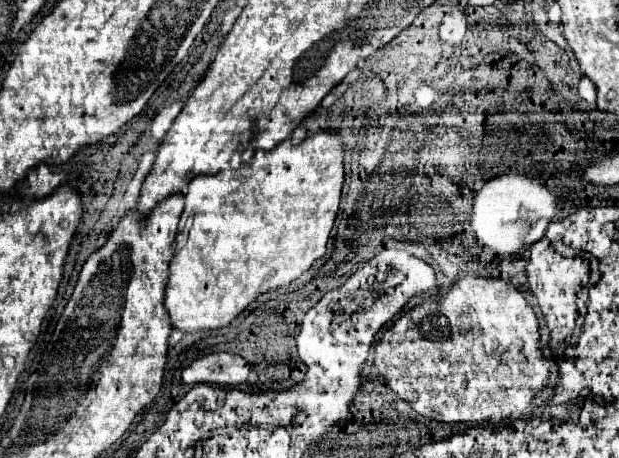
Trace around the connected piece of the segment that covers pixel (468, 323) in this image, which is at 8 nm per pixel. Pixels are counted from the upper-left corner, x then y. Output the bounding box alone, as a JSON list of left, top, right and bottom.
[374,273,550,425]

